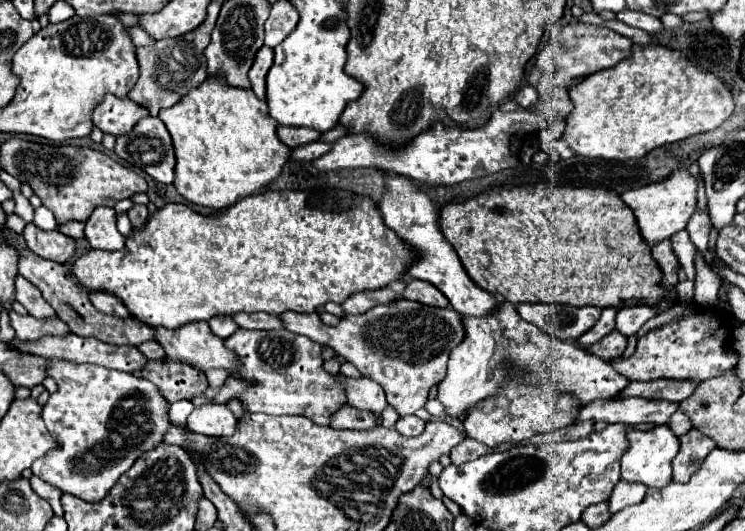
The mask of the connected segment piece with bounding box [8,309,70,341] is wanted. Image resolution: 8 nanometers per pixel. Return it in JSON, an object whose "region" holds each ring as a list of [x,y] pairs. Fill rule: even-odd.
{"region":[[[12,309],[8,311],[8,315],[10,315],[10,325],[16,331],[16,337],[22,339],[22,341],[40,339],[44,335],[66,335],[66,333],[70,333],[68,325],[64,321],[60,321],[60,319],[42,321],[42,319],[36,319],[32,315],[22,317]]]}

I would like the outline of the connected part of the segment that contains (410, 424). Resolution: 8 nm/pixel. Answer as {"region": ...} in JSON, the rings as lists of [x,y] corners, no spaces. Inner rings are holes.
{"region":[[[408,415],[404,417],[404,435],[406,437],[418,437],[422,431],[424,431],[424,421],[414,417],[414,415]]]}

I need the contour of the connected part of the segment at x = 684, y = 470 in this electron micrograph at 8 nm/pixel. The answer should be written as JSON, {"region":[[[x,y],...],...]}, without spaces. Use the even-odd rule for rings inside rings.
{"region":[[[690,429],[686,435],[680,437],[680,451],[672,461],[672,481],[684,483],[688,481],[702,465],[702,459],[716,447],[716,443],[704,437],[698,429]]]}

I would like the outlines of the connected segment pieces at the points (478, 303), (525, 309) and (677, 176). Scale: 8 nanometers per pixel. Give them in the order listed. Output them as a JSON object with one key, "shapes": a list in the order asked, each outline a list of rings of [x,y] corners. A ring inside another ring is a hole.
{"shapes":[[[[386,171],[380,211],[382,211],[384,223],[390,229],[394,229],[402,241],[406,241],[410,247],[418,249],[418,261],[414,265],[410,265],[408,277],[422,279],[422,281],[428,281],[434,287],[438,287],[450,301],[452,309],[456,309],[460,315],[484,317],[488,313],[494,313],[494,309],[498,307],[498,299],[494,295],[490,295],[488,291],[480,289],[478,285],[474,285],[474,281],[468,277],[456,251],[450,247],[450,243],[440,233],[438,215],[430,203],[430,197],[424,191],[420,191],[408,177]]],[[[522,303],[516,307],[516,311],[524,321],[562,341],[576,341],[582,333],[594,327],[602,313],[602,309],[590,305],[574,309],[560,303]]],[[[676,169],[668,179],[660,183],[650,183],[640,189],[626,191],[622,201],[634,211],[642,239],[648,245],[656,245],[664,239],[670,239],[674,233],[686,229],[688,219],[696,211],[696,179],[686,169]]]]}

